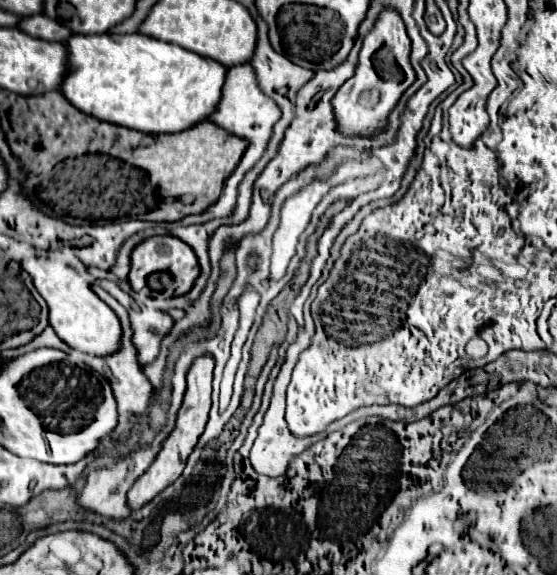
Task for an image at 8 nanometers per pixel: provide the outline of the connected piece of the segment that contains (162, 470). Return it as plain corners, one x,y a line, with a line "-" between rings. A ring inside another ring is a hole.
207,356
197,358
197,362
191,366
191,370
187,374
187,392
185,392
183,406
179,410
177,428
163,442
161,452
157,454
155,462
145,472
145,476
141,476
141,480
137,480
133,484
133,488
127,492
127,506
131,510
143,508
147,502
151,502
159,492
163,492
169,484
173,484
181,476
185,462
187,462
189,454
193,452
193,448
195,448
195,444
197,444
197,440
203,434
205,424
207,424
207,416
209,416
209,410
211,410
211,378
213,378
213,360
207,358

